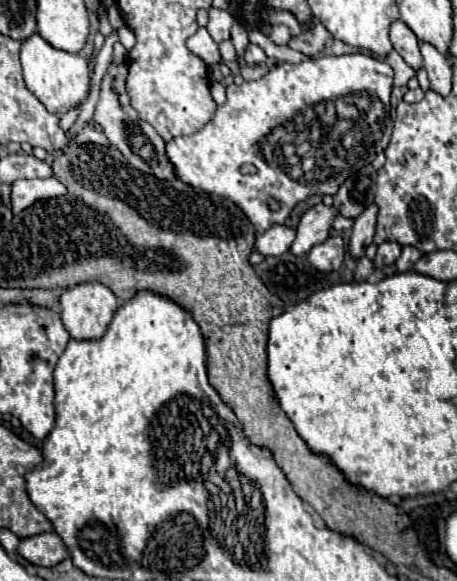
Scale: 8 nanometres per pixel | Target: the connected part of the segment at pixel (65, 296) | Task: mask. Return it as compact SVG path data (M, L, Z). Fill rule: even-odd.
M79 284L61 294L61 322L75 340L97 340L105 334L115 310L115 294L99 284Z

